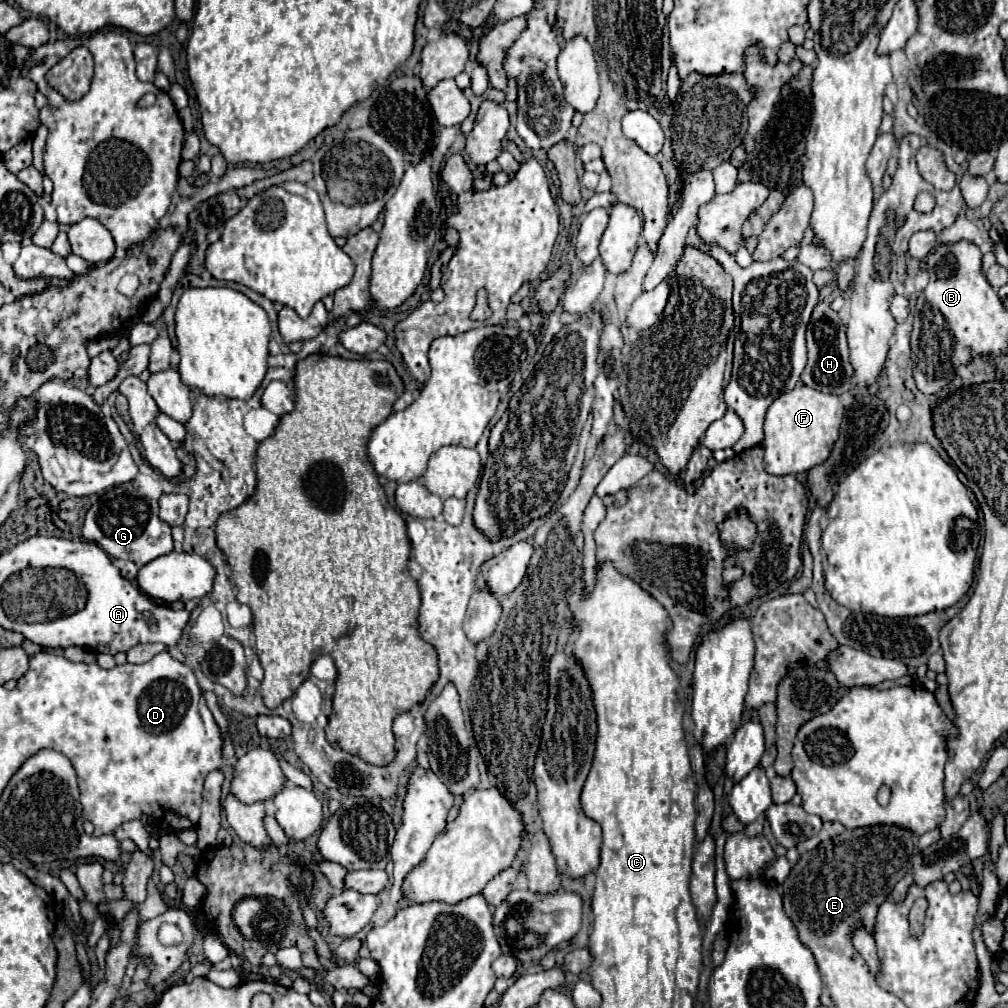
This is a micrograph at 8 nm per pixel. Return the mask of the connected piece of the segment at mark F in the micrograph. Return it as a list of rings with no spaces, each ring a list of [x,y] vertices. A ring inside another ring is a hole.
[[[806,385],[780,395],[766,413],[764,421],[764,465],[770,475],[798,475],[824,463],[838,439],[838,429],[844,417],[844,405],[836,395],[824,395]]]

